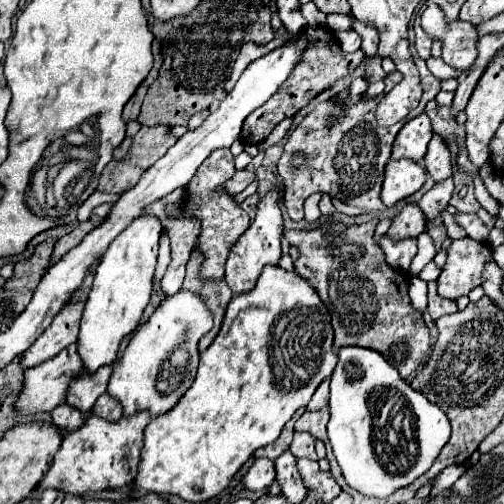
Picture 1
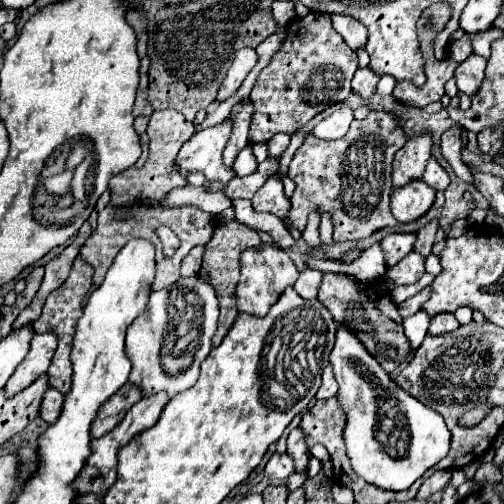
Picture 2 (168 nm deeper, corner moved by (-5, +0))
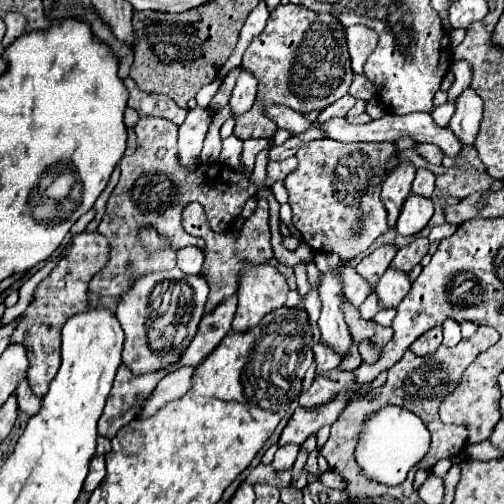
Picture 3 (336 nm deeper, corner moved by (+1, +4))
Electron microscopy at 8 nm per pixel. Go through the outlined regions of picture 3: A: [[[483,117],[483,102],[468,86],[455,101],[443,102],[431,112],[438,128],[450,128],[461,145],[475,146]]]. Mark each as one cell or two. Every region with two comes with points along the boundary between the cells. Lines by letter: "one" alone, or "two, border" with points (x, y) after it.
A: two, border (457, 100), (456, 110), (449, 119), (448, 127)

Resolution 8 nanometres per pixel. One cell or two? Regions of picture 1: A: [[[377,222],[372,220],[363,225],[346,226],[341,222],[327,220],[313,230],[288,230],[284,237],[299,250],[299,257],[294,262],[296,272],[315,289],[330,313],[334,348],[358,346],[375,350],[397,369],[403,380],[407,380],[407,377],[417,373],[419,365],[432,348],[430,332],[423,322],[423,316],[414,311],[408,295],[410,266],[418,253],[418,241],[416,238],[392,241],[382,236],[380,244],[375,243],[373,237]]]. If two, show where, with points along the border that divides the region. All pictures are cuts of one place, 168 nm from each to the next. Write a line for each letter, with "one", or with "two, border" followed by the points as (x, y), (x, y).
A: two, border (380, 244), (384, 260), (408, 275)

